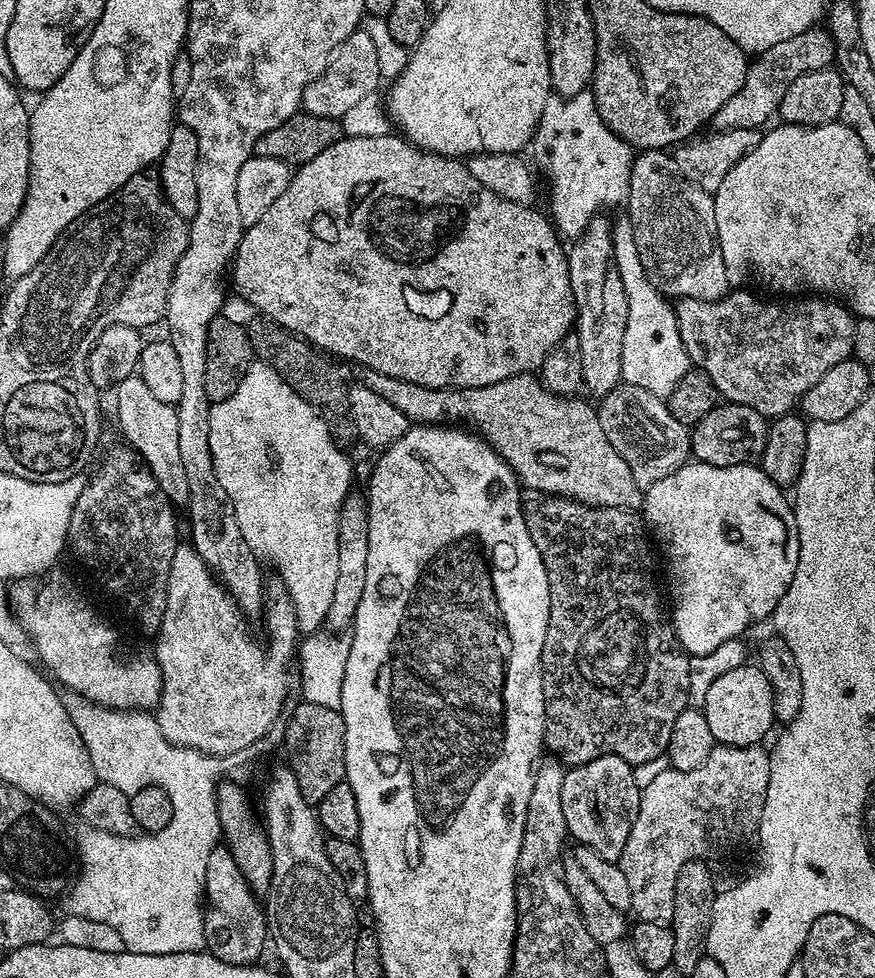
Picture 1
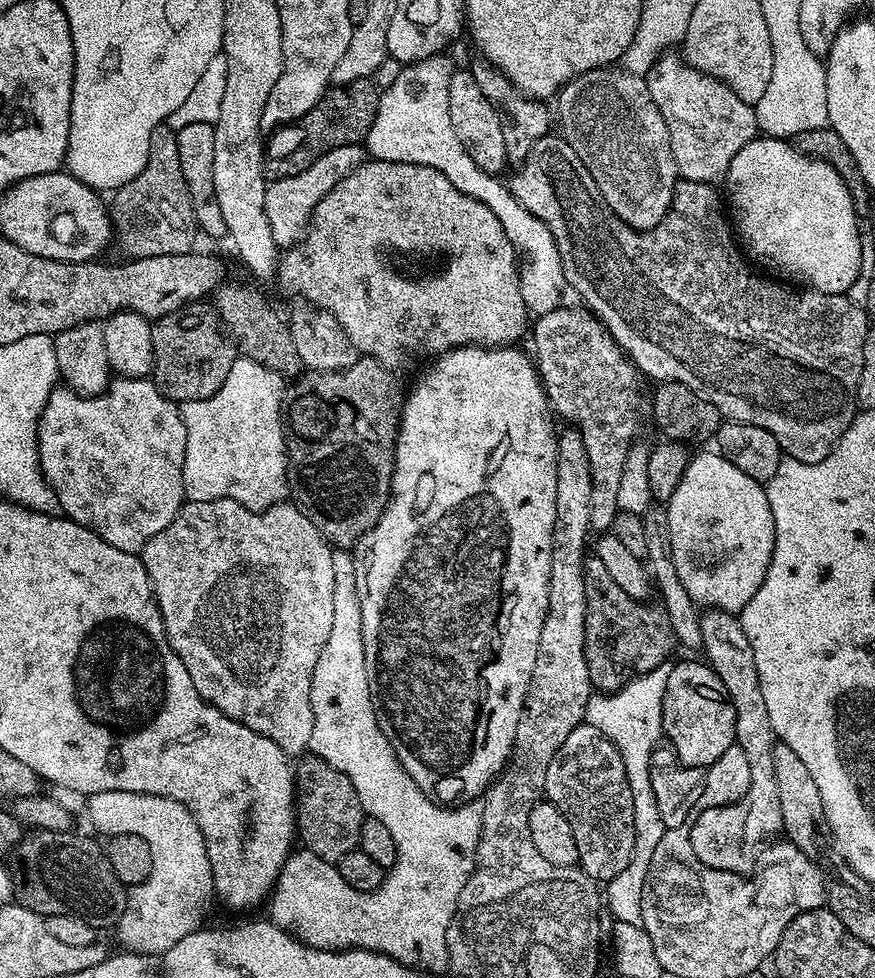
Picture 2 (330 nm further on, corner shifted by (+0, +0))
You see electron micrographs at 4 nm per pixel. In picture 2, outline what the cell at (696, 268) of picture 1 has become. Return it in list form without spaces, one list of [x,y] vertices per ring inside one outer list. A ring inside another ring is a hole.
[[[620,66],[595,68],[586,74],[576,76],[569,84],[565,84],[556,93],[554,103],[560,107],[560,116],[558,112],[558,128],[560,124],[561,129],[559,128],[559,131],[562,133],[564,139],[568,141],[569,146],[578,154],[578,158],[582,158],[586,170],[590,170],[590,174],[602,194],[602,198],[608,203],[612,213],[618,218],[622,218],[622,222],[626,222],[632,228],[647,230],[658,226],[658,222],[662,222],[662,218],[668,212],[668,207],[672,204],[672,195],[678,183],[678,173],[676,163],[674,162],[674,154],[670,150],[670,130],[666,130],[666,118],[662,118],[658,106],[654,106],[654,98],[650,98],[647,79],[643,76],[636,76],[633,72],[626,72]]]

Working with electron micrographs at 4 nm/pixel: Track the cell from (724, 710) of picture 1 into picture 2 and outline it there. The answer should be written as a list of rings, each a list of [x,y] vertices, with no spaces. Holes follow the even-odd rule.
[[[675,661],[662,699],[662,726],[663,735],[672,743],[672,748],[680,759],[677,761],[683,767],[707,770],[736,743],[735,710],[722,679],[718,678],[718,674],[707,663],[699,662]]]

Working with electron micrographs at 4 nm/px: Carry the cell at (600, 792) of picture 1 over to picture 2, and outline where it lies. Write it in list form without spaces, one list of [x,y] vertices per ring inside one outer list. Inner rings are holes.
[[[587,722],[570,730],[566,742],[550,758],[550,766],[546,770],[546,782],[543,795],[551,804],[558,806],[562,814],[566,814],[566,822],[570,822],[570,830],[574,830],[574,842],[578,842],[579,869],[591,880],[607,882],[618,878],[622,870],[626,870],[626,862],[630,862],[630,854],[634,850],[634,798],[630,794],[630,782],[626,778],[626,766],[622,766],[622,754],[594,726]]]

